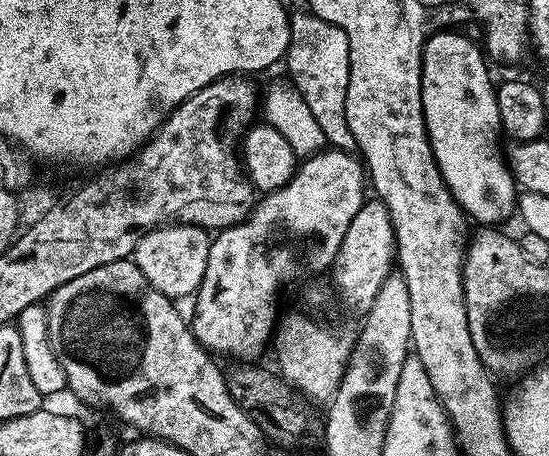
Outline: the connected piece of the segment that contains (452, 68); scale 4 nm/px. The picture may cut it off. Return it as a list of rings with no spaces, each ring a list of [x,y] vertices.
[[[462,31],[433,33],[422,52],[422,110],[438,170],[458,206],[471,222],[479,221],[477,224],[482,227],[498,227],[501,221],[515,216],[520,189],[510,174],[504,149],[498,146],[502,124],[498,94],[495,82],[490,82],[490,73],[486,70],[487,58],[479,46],[478,49]]]

